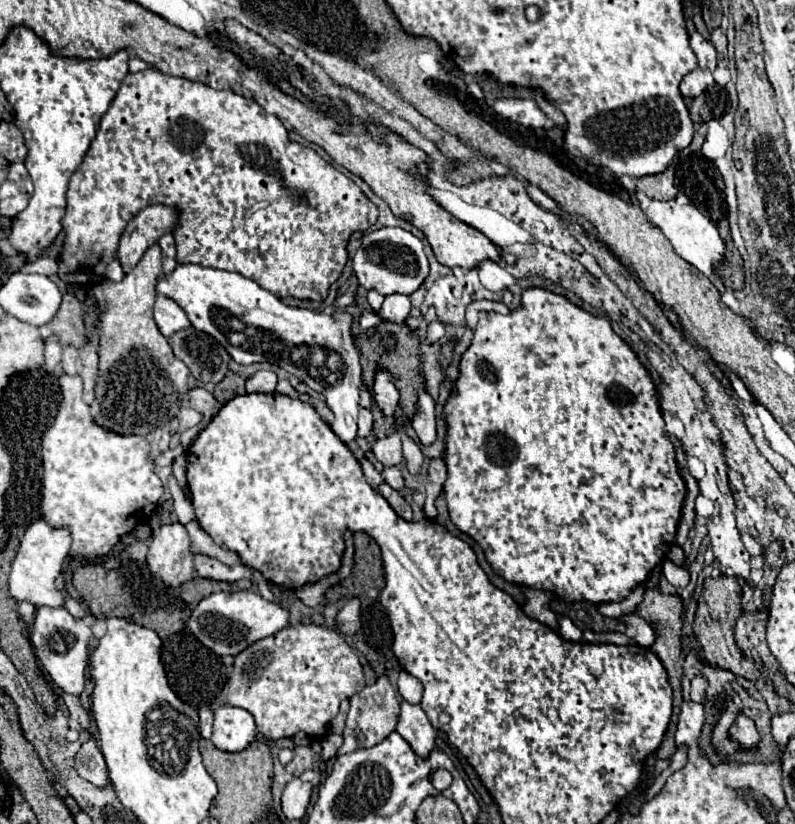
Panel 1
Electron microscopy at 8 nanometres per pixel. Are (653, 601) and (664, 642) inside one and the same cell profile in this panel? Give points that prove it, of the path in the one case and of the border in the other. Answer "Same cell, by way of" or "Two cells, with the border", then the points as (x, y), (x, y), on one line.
Same cell, by way of (663, 620)

